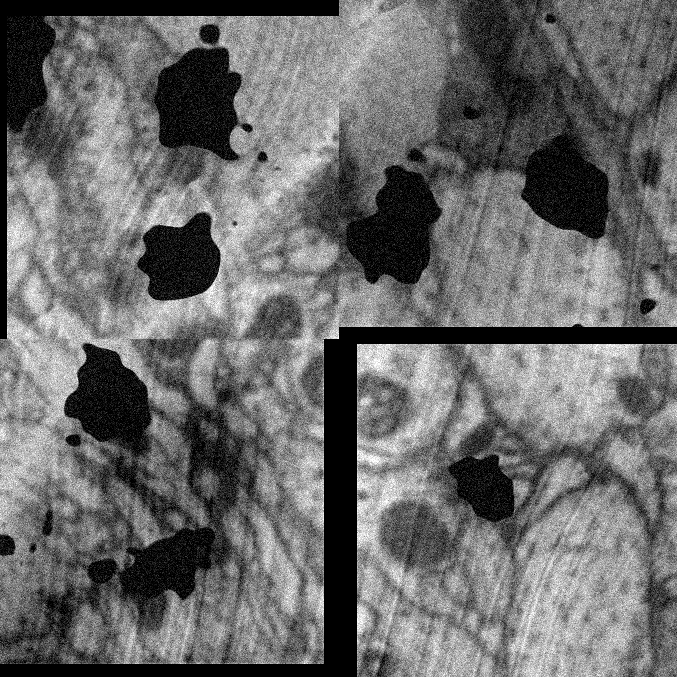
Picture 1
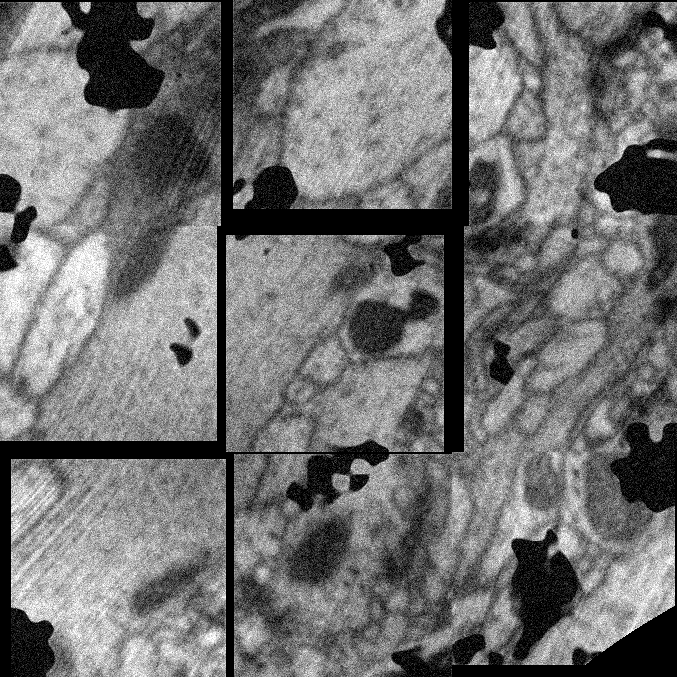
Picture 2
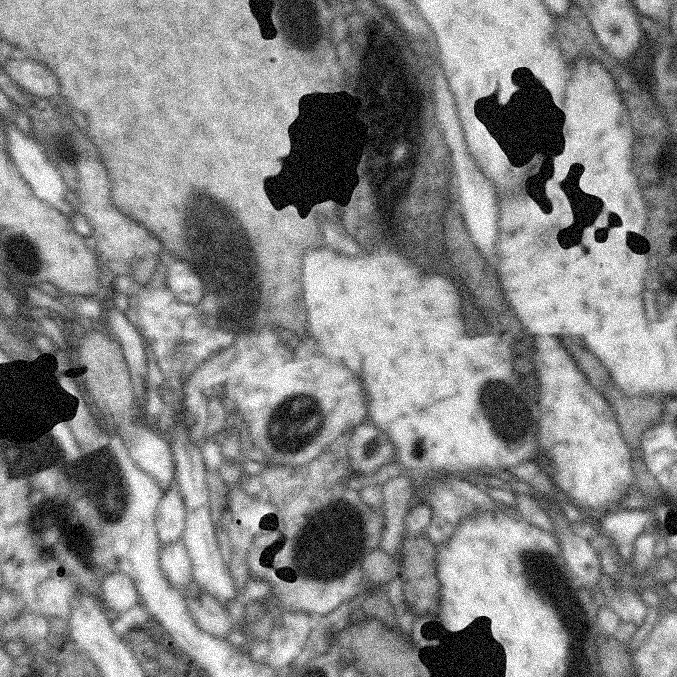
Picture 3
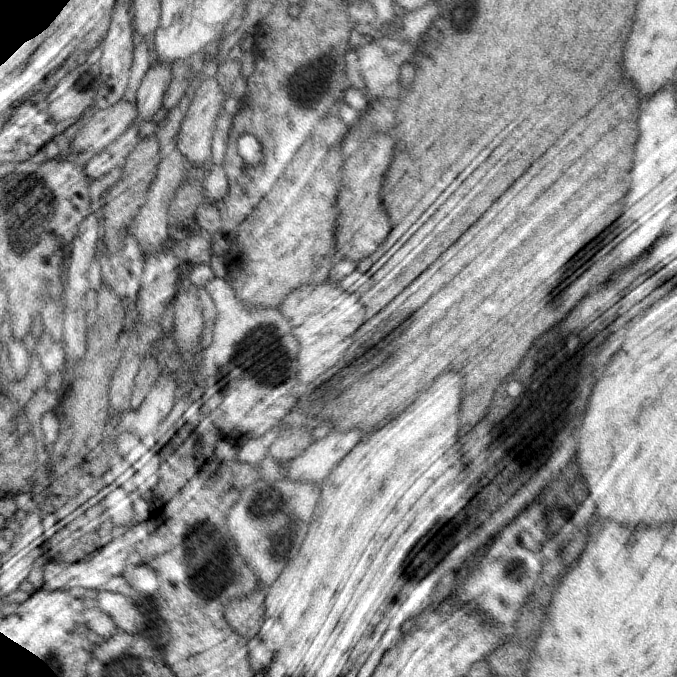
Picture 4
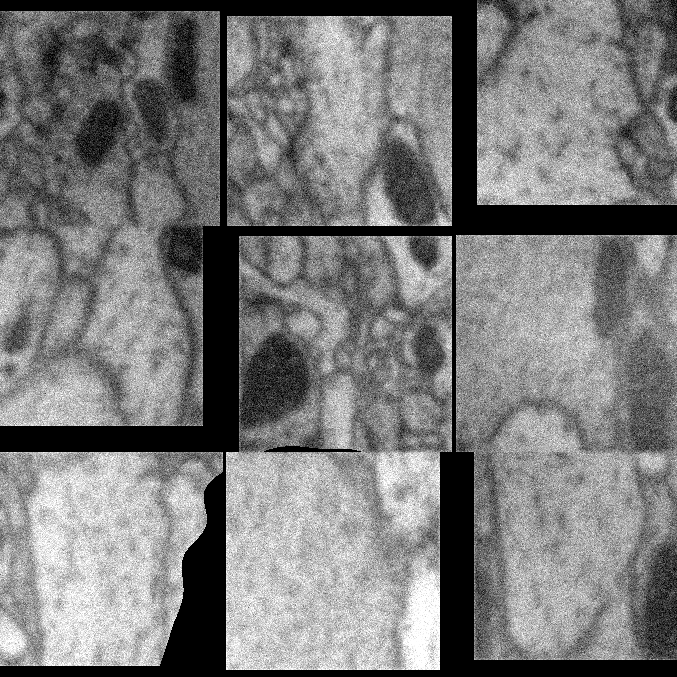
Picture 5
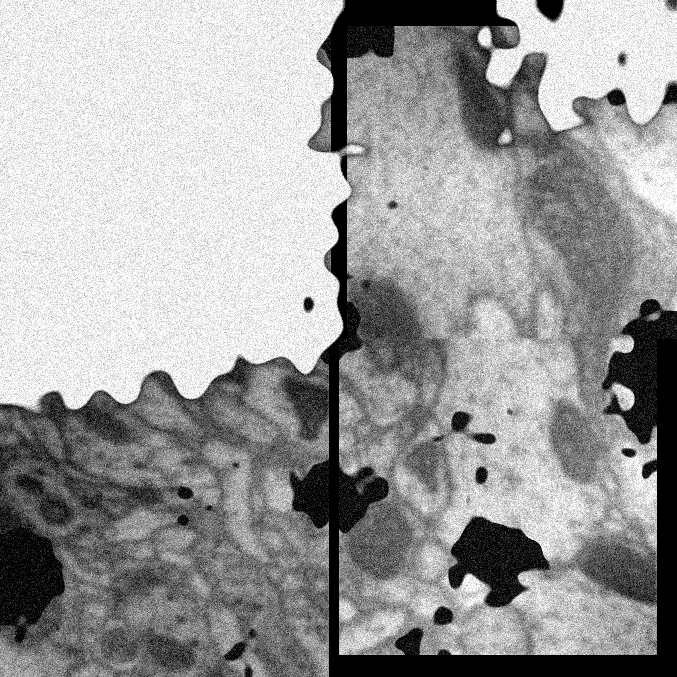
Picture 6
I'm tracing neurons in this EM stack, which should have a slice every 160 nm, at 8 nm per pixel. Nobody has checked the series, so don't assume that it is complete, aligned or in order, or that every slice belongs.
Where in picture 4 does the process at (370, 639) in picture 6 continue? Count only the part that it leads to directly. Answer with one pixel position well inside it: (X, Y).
(102, 574)

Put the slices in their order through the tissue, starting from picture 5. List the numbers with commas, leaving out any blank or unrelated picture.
5, 2, 4, 6, 3, 1

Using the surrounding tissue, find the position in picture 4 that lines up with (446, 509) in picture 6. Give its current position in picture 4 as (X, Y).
(296, 563)

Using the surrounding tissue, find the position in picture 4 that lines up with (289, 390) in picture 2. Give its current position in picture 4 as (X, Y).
(351, 292)

